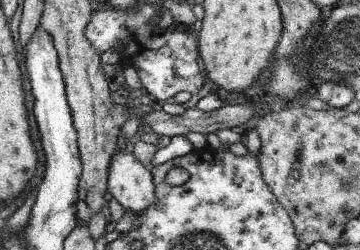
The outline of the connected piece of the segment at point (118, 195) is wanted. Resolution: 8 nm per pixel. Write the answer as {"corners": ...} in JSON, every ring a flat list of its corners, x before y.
{"corners":[[122,146,114,152,108,172,107,188,109,198,115,198,125,211,131,210,136,216,152,207,157,198,150,167,141,164,127,148]]}

